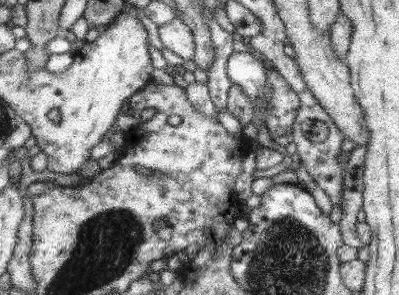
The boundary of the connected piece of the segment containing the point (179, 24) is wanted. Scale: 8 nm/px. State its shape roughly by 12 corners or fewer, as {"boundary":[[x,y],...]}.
{"boundary":[[175,17],[157,27],[161,45],[184,61],[195,55],[191,28]]}

